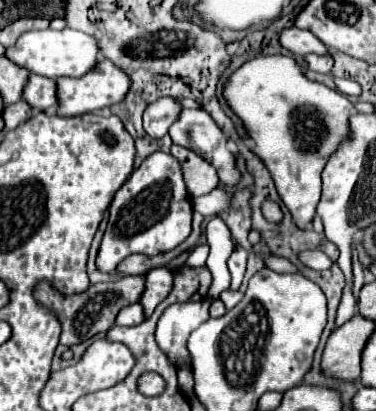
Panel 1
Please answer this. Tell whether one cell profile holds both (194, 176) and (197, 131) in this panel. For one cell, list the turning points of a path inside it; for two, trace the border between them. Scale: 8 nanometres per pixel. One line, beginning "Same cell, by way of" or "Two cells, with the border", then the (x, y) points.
Two cells, with the border (173, 144), (186, 147), (203, 157), (203, 159), (210, 161), (217, 168), (220, 181)

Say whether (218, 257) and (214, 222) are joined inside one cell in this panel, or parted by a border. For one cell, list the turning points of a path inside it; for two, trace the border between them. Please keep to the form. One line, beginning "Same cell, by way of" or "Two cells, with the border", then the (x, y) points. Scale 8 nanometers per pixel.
Same cell, by way of (221, 233)

